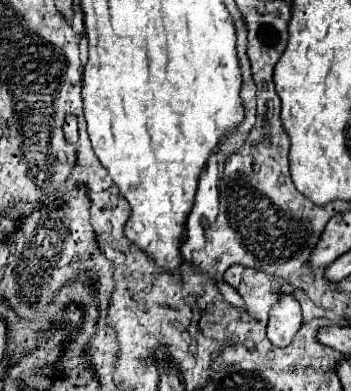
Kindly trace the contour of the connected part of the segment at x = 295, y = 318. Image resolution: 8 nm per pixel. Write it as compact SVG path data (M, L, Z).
M280 293L280 297L280 303L270 309L266 335L272 345L286 347L292 341L294 333L300 329L302 311L292 293Z

